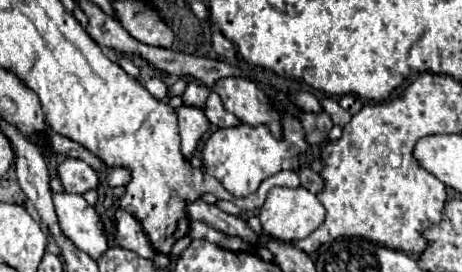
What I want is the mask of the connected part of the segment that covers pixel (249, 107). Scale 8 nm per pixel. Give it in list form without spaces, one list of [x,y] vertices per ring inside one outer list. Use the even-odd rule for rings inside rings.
[[[244,77],[220,79],[212,91],[222,97],[226,111],[236,115],[246,125],[266,125],[276,139],[282,139],[282,119],[272,107],[270,99],[258,89],[258,85]]]

